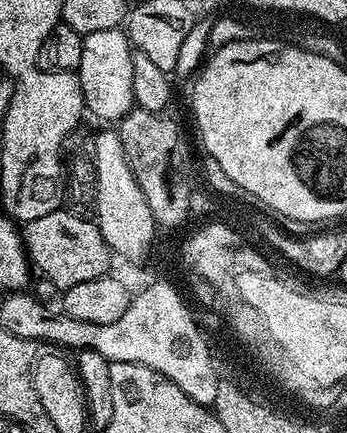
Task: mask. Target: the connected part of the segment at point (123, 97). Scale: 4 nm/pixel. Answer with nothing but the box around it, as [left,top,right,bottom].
[75,28,134,124]

